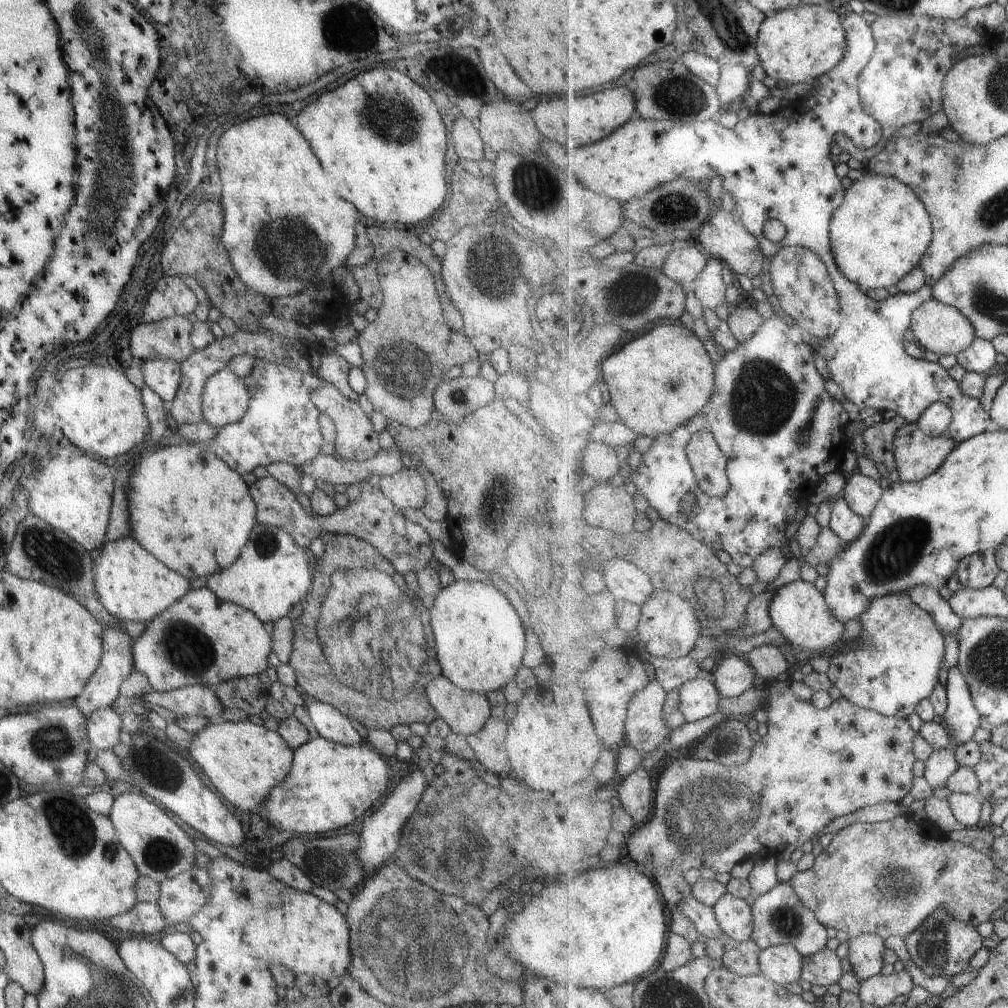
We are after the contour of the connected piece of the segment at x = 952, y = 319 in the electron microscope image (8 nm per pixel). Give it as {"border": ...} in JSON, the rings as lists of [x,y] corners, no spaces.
{"border":[[[935,298],[917,308],[912,318],[911,329],[918,345],[939,357],[957,356],[960,352],[966,351],[977,339],[973,323],[957,307],[947,305]]]}

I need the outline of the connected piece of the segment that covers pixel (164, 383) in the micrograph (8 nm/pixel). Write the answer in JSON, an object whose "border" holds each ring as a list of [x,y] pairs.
{"border":[[[154,358],[139,363],[143,383],[165,403],[177,394],[181,382],[179,363],[171,359]]]}

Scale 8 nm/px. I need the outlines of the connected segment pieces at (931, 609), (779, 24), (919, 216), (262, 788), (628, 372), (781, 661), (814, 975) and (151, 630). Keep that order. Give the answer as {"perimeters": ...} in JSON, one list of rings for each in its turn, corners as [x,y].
{"perimeters":[[[[915,586],[908,591],[913,602],[927,610],[945,636],[959,635],[959,630],[963,624],[963,618],[956,614],[948,600],[941,597],[938,590],[931,586]]],[[[801,5],[767,15],[760,26],[756,49],[767,75],[793,85],[832,71],[843,60],[846,46],[847,31],[839,13],[820,5]]],[[[865,169],[864,176],[846,190],[844,204],[833,213],[832,251],[841,272],[864,291],[887,289],[921,264],[933,233],[929,211],[913,187]]],[[[247,719],[243,722],[210,720],[207,726],[193,735],[188,751],[191,760],[203,770],[215,791],[231,806],[255,814],[258,814],[261,802],[265,804],[269,790],[287,776],[293,758],[293,750],[279,734],[251,724]]],[[[658,322],[633,340],[624,344],[615,354],[602,361],[602,372],[606,383],[608,402],[615,408],[620,421],[640,436],[655,440],[664,433],[693,420],[716,390],[716,365],[711,360],[705,344],[679,322]]],[[[765,644],[765,646],[751,650],[748,658],[749,664],[767,683],[777,681],[777,678],[781,678],[791,668],[787,656],[772,645]]],[[[825,948],[812,956],[805,958],[803,964],[803,974],[801,979],[808,981],[811,985],[829,987],[837,984],[841,980],[843,972],[843,962],[833,950]]],[[[209,588],[185,592],[177,602],[157,614],[137,636],[131,646],[132,670],[147,678],[152,691],[166,692],[179,686],[202,685],[214,688],[233,678],[257,677],[266,671],[267,656],[271,653],[270,636],[251,612],[228,601],[219,600]]]]}

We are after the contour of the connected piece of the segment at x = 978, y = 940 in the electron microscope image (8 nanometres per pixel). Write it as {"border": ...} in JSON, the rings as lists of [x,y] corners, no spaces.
{"border":[[[945,904],[937,908],[918,930],[904,939],[906,948],[914,965],[929,976],[957,976],[969,971],[971,958],[983,948],[983,936],[977,932],[975,926],[957,920]]]}

